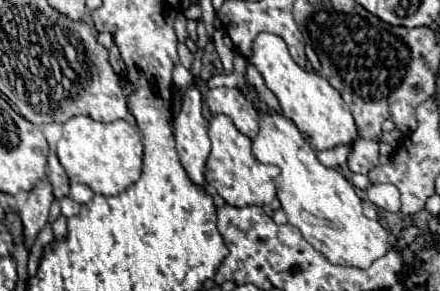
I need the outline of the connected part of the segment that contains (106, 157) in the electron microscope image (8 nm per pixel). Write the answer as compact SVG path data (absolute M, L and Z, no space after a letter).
M78 115L62 125L62 139L56 143L58 159L66 175L82 185L88 185L100 195L118 195L140 177L142 169L142 139L138 127L118 119L114 123L98 123Z

